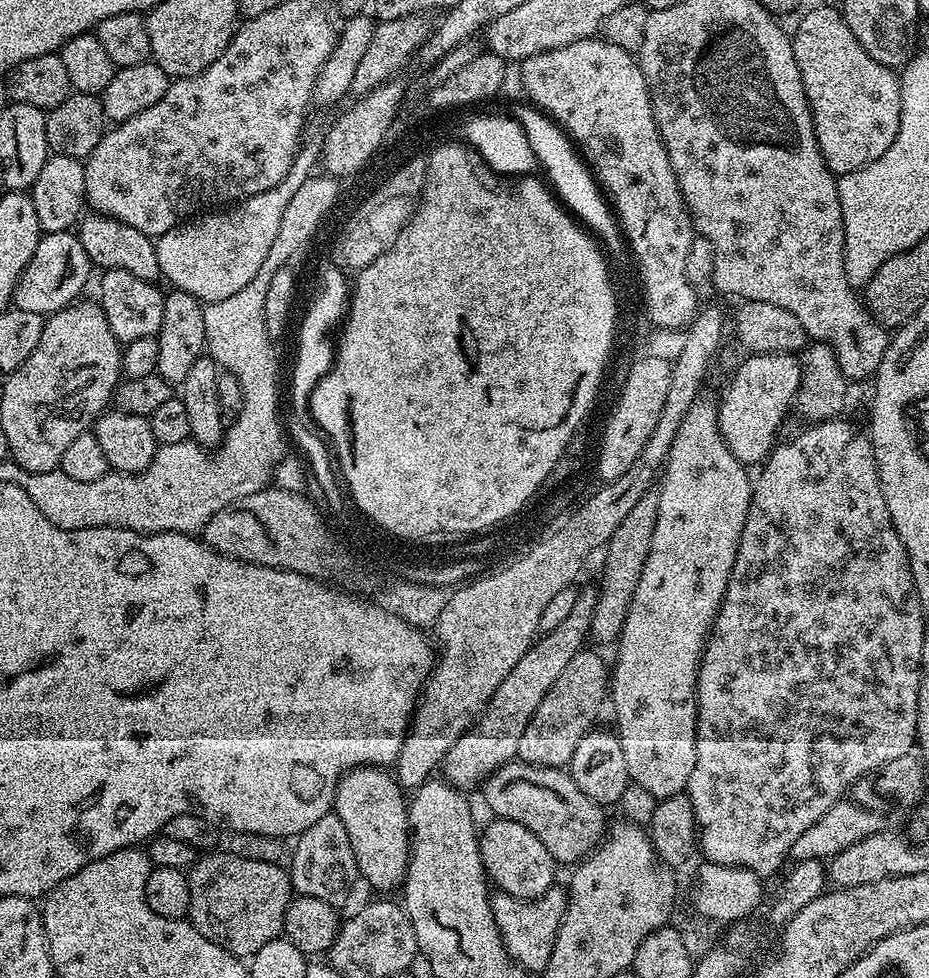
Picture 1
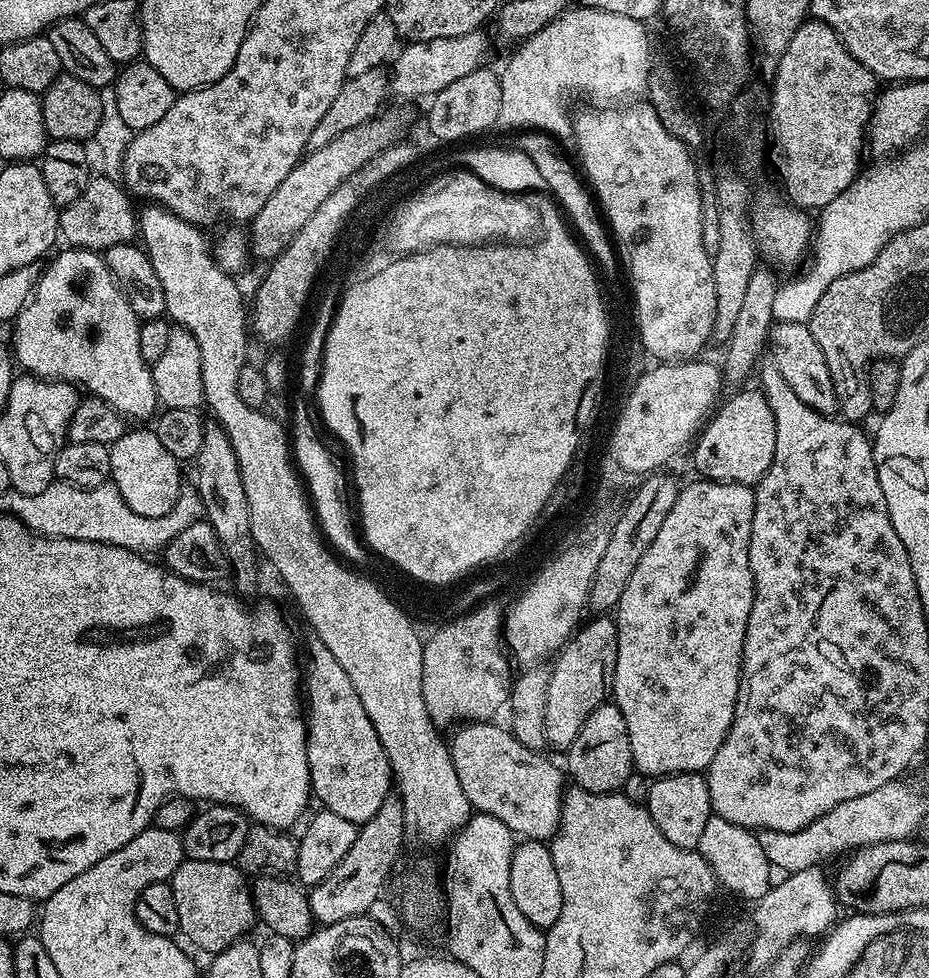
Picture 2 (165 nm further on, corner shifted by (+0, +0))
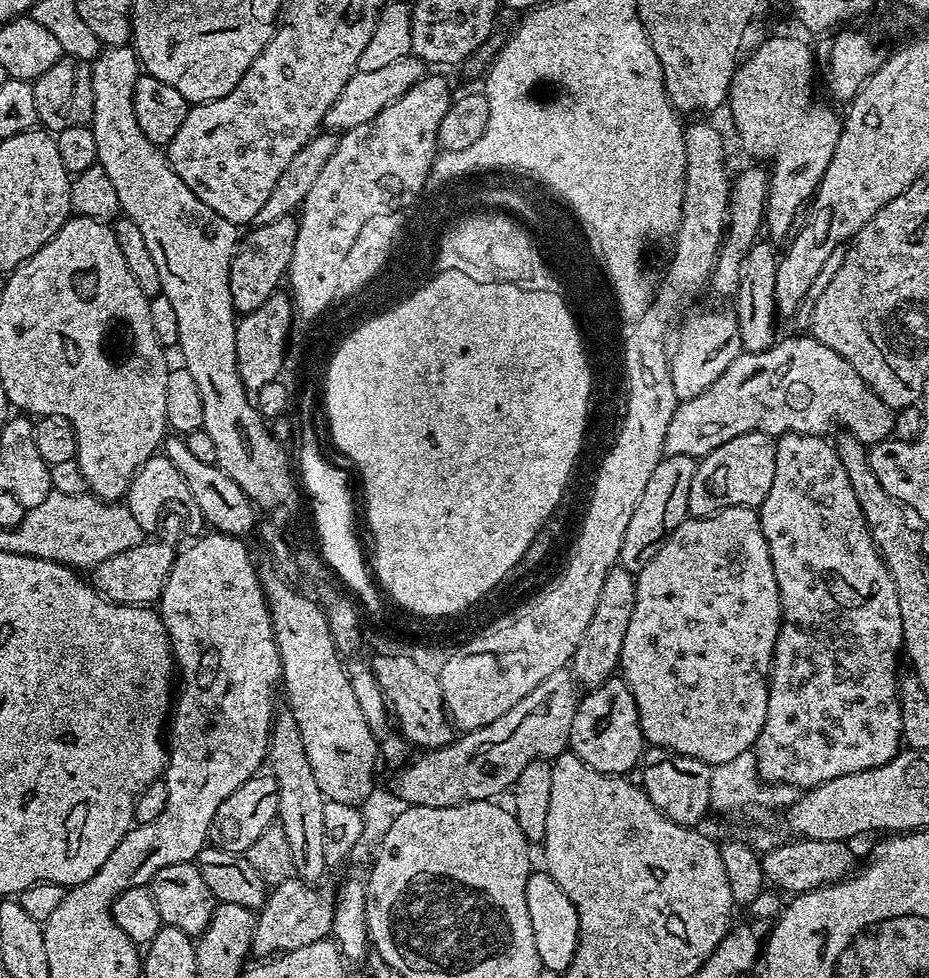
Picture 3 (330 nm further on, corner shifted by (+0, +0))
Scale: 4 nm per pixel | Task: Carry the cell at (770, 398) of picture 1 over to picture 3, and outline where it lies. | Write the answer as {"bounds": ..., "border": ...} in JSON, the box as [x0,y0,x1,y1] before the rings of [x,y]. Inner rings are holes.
{"bounds":[688,432,776,516],"border":[[[746,432],[722,442],[722,446],[697,459],[694,482],[690,482],[688,516],[710,516],[734,506],[759,509],[766,494],[770,494],[775,461],[776,440],[765,432]]]}

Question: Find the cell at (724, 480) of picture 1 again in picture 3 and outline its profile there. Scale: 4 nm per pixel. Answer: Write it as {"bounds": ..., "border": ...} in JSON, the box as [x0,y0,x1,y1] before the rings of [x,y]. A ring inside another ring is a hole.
{"bounds":[619,506,784,766],"border":[[[734,506],[723,508],[721,512],[714,512],[710,516],[686,518],[668,533],[658,554],[654,554],[654,558],[650,558],[650,562],[646,562],[646,566],[642,566],[642,570],[635,573],[635,578],[634,610],[630,614],[630,627],[626,630],[626,638],[622,638],[619,671],[634,694],[640,729],[645,741],[654,748],[668,748],[671,752],[698,758],[709,766],[728,762],[749,751],[755,745],[758,734],[766,722],[768,674],[772,670],[772,655],[780,633],[780,620],[784,616],[784,608],[780,604],[778,578],[774,578],[774,562],[770,558],[770,546],[762,534],[759,511],[746,506]]]}

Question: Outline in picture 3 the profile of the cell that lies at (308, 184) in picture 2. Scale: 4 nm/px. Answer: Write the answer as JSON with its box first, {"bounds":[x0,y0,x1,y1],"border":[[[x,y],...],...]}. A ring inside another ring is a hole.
{"bounds":[230,216,298,314],"border":[[[283,216],[274,222],[256,224],[248,237],[236,245],[230,262],[230,298],[237,313],[247,314],[258,310],[266,298],[270,298],[287,277],[290,258],[294,254],[294,238],[298,238],[297,217]]]}

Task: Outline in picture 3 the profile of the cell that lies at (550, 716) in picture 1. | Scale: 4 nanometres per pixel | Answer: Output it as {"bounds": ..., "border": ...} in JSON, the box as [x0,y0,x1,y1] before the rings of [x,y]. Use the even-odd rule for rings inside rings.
{"bounds":[570,566,635,686],"border":[[[619,566],[611,568],[606,574],[606,582],[602,582],[602,591],[598,593],[590,626],[586,626],[586,634],[582,634],[582,642],[578,642],[578,650],[570,661],[570,671],[581,685],[595,686],[613,679],[620,666],[622,638],[626,638],[626,630],[630,627],[630,614],[634,610],[635,597],[635,575]]]}

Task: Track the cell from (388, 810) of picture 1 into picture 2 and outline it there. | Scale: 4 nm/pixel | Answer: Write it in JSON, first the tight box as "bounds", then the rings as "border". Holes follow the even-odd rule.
{"bounds":[302,638,394,825],"border":[[[312,638],[308,644],[308,665],[302,668],[302,688],[306,693],[306,723],[308,725],[308,769],[312,783],[312,796],[320,799],[325,809],[338,818],[346,818],[346,822],[356,825],[366,823],[374,818],[378,806],[393,791],[394,777],[388,761],[386,750],[362,706],[362,698],[358,698],[358,690],[354,690],[354,682],[342,670],[341,664],[334,659],[334,654],[326,650],[321,640]]]}

